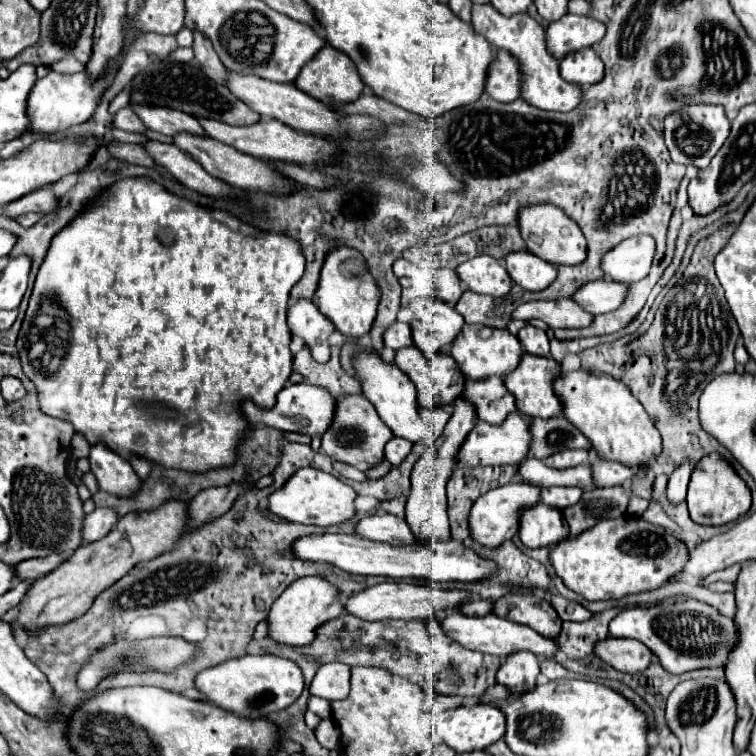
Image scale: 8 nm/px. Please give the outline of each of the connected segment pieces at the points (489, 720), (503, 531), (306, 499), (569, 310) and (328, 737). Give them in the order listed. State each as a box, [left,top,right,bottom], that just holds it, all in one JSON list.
[[436,705,504,753],[468,481,540,549],[268,467,354,527],[512,297,592,329],[316,719,340,749]]

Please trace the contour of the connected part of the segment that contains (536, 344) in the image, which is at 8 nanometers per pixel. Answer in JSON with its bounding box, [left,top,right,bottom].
[518,325,550,355]

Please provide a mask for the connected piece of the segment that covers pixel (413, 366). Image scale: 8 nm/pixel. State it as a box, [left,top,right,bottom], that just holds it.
[394,347,466,407]

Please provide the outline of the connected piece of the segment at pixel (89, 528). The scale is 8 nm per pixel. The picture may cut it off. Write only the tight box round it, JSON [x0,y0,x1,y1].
[82,507,118,543]

